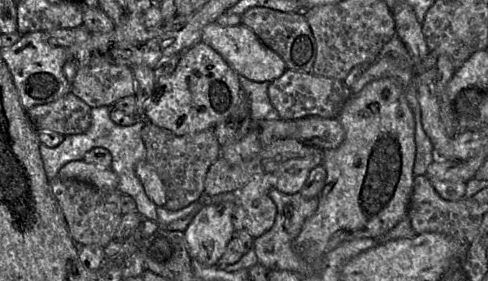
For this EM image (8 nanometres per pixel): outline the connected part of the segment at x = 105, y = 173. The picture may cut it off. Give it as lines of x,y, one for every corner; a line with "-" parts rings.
83,160
66,163
58,171
57,177
84,181
107,190
117,189
119,185
118,176
111,168
99,167

